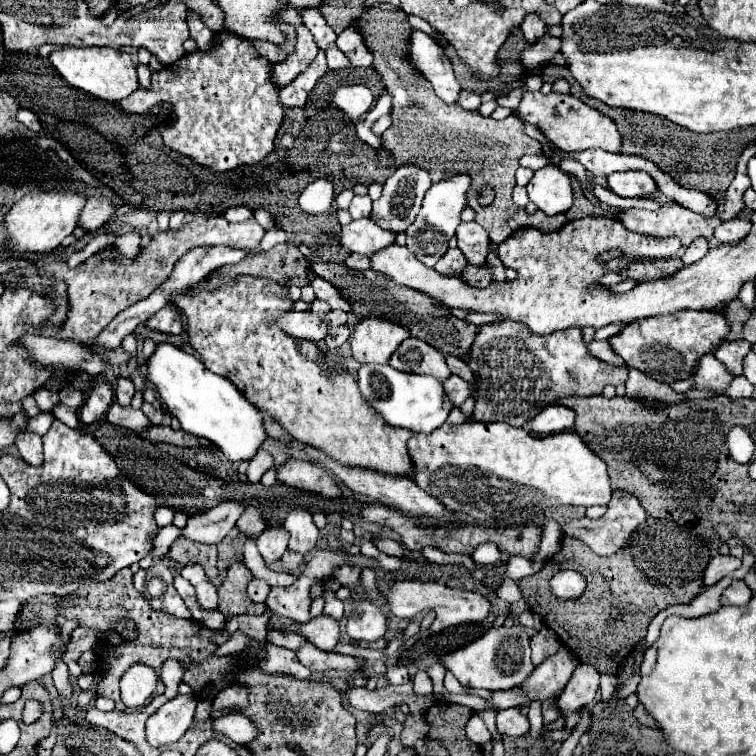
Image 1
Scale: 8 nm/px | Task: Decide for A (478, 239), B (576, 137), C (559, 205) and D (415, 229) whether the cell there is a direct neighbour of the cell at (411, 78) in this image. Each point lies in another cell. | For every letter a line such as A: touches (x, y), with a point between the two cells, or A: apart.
A: touches (486, 231)
B: touches (518, 117)
C: touches (549, 215)
D: touches (453, 175)

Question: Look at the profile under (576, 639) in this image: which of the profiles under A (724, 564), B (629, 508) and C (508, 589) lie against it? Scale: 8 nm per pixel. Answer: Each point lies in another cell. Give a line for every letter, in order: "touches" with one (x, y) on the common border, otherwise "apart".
A: touches (704, 571)
B: touches (594, 550)
C: touches (521, 592)

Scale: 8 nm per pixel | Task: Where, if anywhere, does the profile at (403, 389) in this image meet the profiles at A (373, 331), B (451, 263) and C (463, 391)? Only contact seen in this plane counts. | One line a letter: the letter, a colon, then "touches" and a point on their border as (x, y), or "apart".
A: touches (375, 363)
B: apart
C: touches (447, 394)

